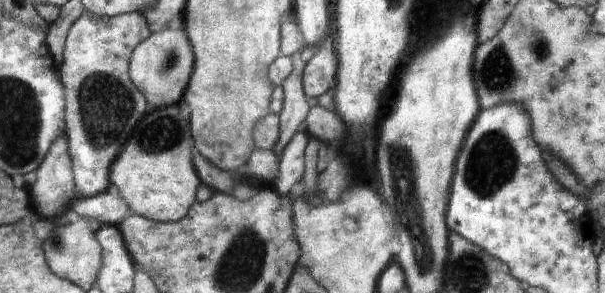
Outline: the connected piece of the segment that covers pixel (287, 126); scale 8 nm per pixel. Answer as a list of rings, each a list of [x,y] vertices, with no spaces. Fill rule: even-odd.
[[[296,53],[292,57],[292,63],[294,63],[294,73],[290,73],[288,79],[282,83],[284,101],[282,112],[278,116],[280,139],[273,149],[278,155],[279,151],[286,147],[288,139],[294,137],[296,131],[307,130],[305,120],[310,108],[302,87],[302,69],[304,69],[304,65],[306,66],[302,53]]]

